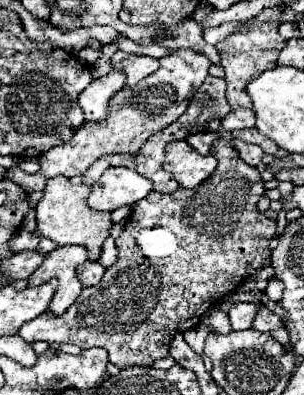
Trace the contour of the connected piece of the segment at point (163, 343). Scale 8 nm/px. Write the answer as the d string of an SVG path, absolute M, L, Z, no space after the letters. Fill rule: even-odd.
M219 137L213 147L211 147L211 153L217 155L217 167L213 171L211 177L207 177L199 187L195 189L183 189L179 187L173 195L159 195L159 193L149 193L145 199L141 199L139 203L133 205L133 213L129 215L127 223L125 223L125 231L117 237L117 247L119 247L119 255L117 255L117 261L105 269L105 275L101 279L101 283L97 285L91 285L91 287L83 287L79 299L65 311L65 315L57 317L57 315L51 315L51 313L43 313L39 315L37 319L25 323L21 327L21 331L17 333L19 337L23 337L27 343L35 343L35 341L45 341L45 343L73 343L73 345L79 345L81 349L89 349L89 347L105 347L109 351L109 361L113 365L117 365L119 369L123 367L131 367L131 365L153 365L153 361L157 359L163 359L169 355L169 345L171 345L171 339L175 337L175 333L185 333L187 329L193 329L199 325L199 321L191 321L191 319L201 319L209 309L217 307L223 297L227 297L231 291L235 291L247 277L255 275L255 271L259 271L261 267L269 265L271 263L271 251L269 249L269 241L275 237L275 231L277 231L277 221L269 219L257 211L257 201L259 197L265 193L263 189L263 181L261 181L261 175L255 167L247 165L247 163L241 163L239 159L239 153L235 151L235 147L231 145L231 141L225 141L223 137Z

